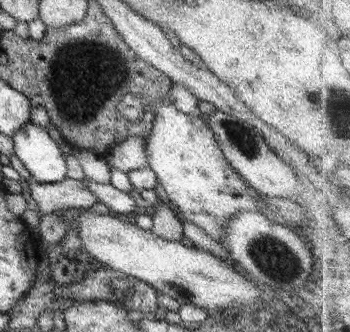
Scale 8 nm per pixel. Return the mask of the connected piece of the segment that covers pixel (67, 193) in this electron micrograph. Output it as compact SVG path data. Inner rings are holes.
M66 177L53 183L36 182L32 178L27 181L42 216L70 208L87 209L98 202L83 180Z

